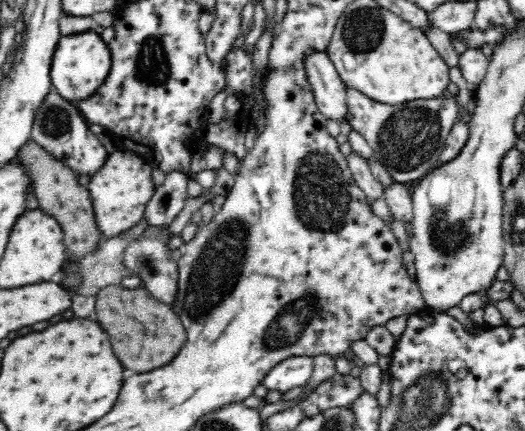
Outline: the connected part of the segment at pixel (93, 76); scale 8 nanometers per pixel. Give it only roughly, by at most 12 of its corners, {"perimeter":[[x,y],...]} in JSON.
{"perimeter":[[93,29],[62,36],[54,90],[72,102],[108,80],[111,49]]}

